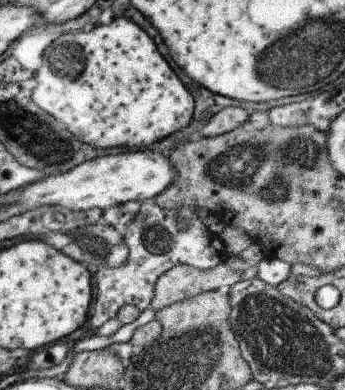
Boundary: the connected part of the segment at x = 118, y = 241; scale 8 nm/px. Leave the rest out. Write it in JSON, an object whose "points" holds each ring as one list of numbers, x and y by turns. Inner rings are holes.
{"points":[[96,223,95,225,88,225,77,228,72,228,64,231,72,242,64,246,62,250,70,255,78,262,87,262,92,268,107,266,110,268,119,267,129,260,129,246,123,238,123,234,118,232,118,229,106,223]]}

